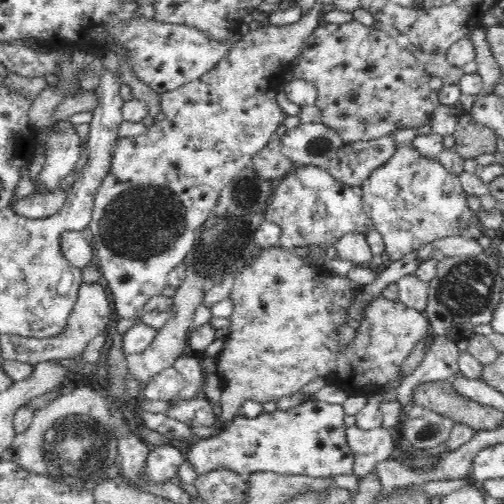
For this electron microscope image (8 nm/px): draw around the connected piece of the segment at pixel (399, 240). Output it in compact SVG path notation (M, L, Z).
M411 144L400 145L398 150L396 150L396 154L394 154L388 162L385 162L380 166L380 168L373 170L369 174L369 177L363 182L361 189L362 210L364 210L364 214L370 218L374 229L382 236L385 243L385 253L389 257L389 263L393 263L394 261L400 260L400 258L404 258L404 256L406 256L406 254L410 254L410 252L420 250L422 246L426 246L426 244L430 244L430 242L434 242L434 240L440 240L450 236L458 236L469 240L478 240L479 237L483 236L483 232L485 231L485 227L483 227L483 230L481 231L478 227L472 226L472 217L474 213L469 209L469 204L466 202L467 194L461 187L459 177L448 172L448 170L439 163L437 158L424 158L417 150L413 149Z

